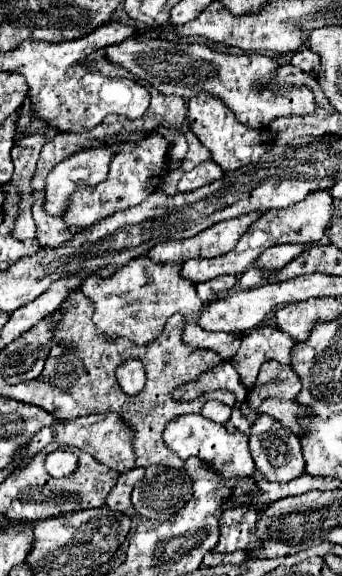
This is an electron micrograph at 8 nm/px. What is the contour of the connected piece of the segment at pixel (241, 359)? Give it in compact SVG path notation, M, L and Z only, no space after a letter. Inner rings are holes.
M261 326L241 338L241 348L233 356L231 364L239 372L247 392L255 388L261 366L269 360L291 364L291 348L297 344L289 334L277 326Z

